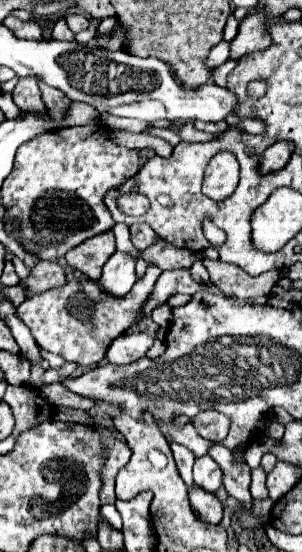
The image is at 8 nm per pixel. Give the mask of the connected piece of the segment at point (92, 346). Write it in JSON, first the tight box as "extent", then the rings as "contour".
{"extent":[17,264,161,366],"contour":[[[149,264],[145,276],[135,282],[127,296],[111,296],[99,284],[99,280],[73,278],[59,288],[36,294],[17,306],[17,318],[21,318],[31,330],[39,348],[63,356],[67,362],[77,362],[79,366],[97,364],[113,338],[137,326],[143,318],[143,306],[147,304],[161,270]]]}

